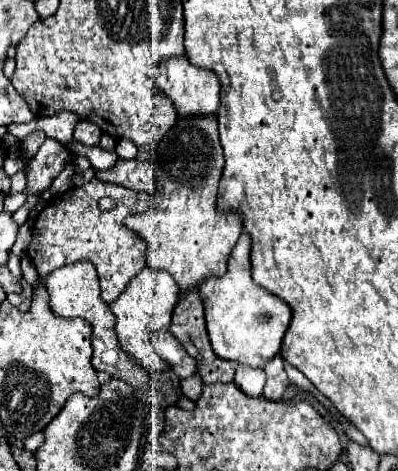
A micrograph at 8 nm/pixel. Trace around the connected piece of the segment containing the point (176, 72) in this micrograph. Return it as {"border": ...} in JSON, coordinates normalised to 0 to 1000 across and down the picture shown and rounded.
{"border":[[[442,121],[407,134],[402,168],[397,168],[402,193],[432,214],[447,248],[492,248],[492,244],[538,244],[553,223],[553,176],[543,159],[528,151],[513,151],[503,142],[487,142],[467,121]]]}

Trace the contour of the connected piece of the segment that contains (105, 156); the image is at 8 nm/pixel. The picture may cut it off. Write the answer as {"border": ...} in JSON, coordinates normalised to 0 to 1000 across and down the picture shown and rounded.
{"border":[[[188,295],[176,304],[176,318],[191,325],[191,329],[221,331],[229,352],[249,361],[281,357],[296,338],[289,321],[266,321],[251,310],[216,312]]]}

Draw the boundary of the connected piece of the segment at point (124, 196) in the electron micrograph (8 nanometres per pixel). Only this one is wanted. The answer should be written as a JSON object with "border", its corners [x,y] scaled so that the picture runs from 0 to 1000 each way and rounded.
{"border":[[[231,380],[201,397],[186,397],[156,418],[131,423],[85,469],[80,512],[70,520],[70,546],[111,592],[146,567],[226,554],[236,558],[251,592],[251,626],[276,648],[322,609],[322,601],[367,563],[367,516],[312,482],[312,465],[337,452],[362,452],[382,439],[382,423],[367,410],[337,410],[286,389]]]}

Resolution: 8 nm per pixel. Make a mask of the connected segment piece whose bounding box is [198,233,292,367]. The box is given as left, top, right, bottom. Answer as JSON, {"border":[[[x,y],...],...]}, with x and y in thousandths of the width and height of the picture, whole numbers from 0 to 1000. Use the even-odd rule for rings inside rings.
{"border":[[[603,499],[593,524],[573,546],[573,575],[563,588],[528,592],[497,609],[497,622],[513,643],[518,699],[533,728],[533,741],[548,758],[568,766],[593,766],[623,779],[663,779],[678,762],[704,749],[709,715],[729,686],[729,652],[678,626],[633,597],[628,584],[628,503]]]}

